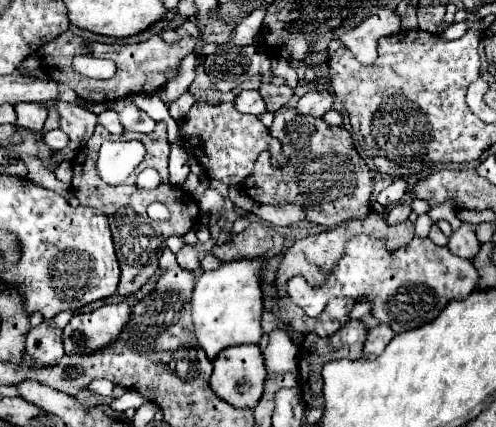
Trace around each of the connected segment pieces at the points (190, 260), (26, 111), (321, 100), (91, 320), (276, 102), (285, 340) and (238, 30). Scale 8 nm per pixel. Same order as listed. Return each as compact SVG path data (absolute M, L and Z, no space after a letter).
M184 246L178 254L176 254L178 266L186 268L186 270L198 270L200 260L198 260L198 252L194 250L194 246Z
M16 104L14 110L16 110L16 116L18 116L18 120L16 120L18 126L34 130L34 132L42 130L44 120L48 116L46 106L42 106L42 104Z
M314 90L314 92L308 92L304 94L300 100L298 100L298 114L308 114L308 116L324 116L328 110L332 108L332 94L328 90Z
M122 302L122 304L106 304L88 314L74 314L68 326L62 330L62 344L66 354L92 354L94 350L102 350L112 342L116 342L122 330L126 328L126 322L130 320L130 310L132 306Z
M262 82L260 88L258 88L258 92L260 92L262 98L266 100L268 112L280 110L284 104L290 102L290 98L292 98L292 94L294 94L294 90L292 90L290 86L276 86L276 84L272 84L272 82Z
M276 328L268 334L268 338L270 338L268 346L262 350L268 378L282 376L286 372L296 372L298 370L296 366L298 348L292 344L288 332L282 328Z
M262 1L257 8L254 8L252 14L248 14L242 22L238 22L234 26L234 34L232 34L230 42L232 44L238 44L238 46L252 44L254 38L256 38L256 34L260 32L260 26L262 26L262 20L266 16L266 11L267 7L263 5Z

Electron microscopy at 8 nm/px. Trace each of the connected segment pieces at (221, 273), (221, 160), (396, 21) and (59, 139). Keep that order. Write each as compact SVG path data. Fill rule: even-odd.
M240 260L224 262L218 270L204 272L192 290L190 312L192 326L200 348L210 360L214 360L222 350L240 344L258 344L262 336L260 316L262 316L262 290L260 290L260 260Z
M196 102L180 124L180 134L186 142L186 150L202 164L208 178L216 178L226 186L240 184L254 168L254 162L262 150L268 148L270 134L258 116L248 116L234 110L234 102L212 106L208 102Z
M380 8L374 16L366 18L360 26L340 36L342 46L346 46L358 62L374 64L378 58L378 40L382 36L392 36L400 30L400 16L392 10Z
M50 130L46 136L44 136L44 144L48 148L54 148L54 150L62 150L68 146L68 136L62 132L62 130Z

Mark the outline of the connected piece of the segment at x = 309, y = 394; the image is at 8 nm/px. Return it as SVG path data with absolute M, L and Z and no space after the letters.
M350 320L336 336L332 338L318 338L316 334L308 334L304 338L304 344L300 346L300 388L304 394L304 400L308 406L316 406L322 408L324 398L322 398L322 366L330 360L338 360L338 358L348 358L348 360L358 360L364 354L364 340L366 340L366 326L362 320Z

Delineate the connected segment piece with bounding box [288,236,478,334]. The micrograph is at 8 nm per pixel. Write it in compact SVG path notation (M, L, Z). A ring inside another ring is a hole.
M354 236L346 244L346 254L334 268L334 274L326 280L322 288L312 288L304 278L292 278L288 282L288 296L298 304L308 316L318 316L328 298L348 296L354 300L374 302L372 314L388 324L396 334L420 328L446 308L452 300L468 298L478 286L478 270L470 260L454 256L446 246L436 246L430 238L412 238L408 246L398 248L394 254L382 246L380 240L368 236Z

